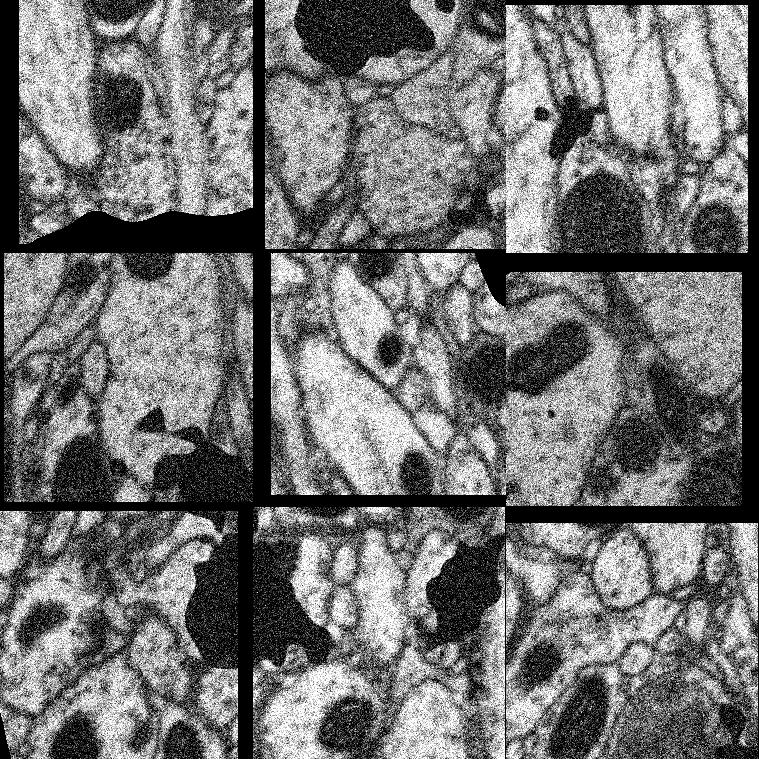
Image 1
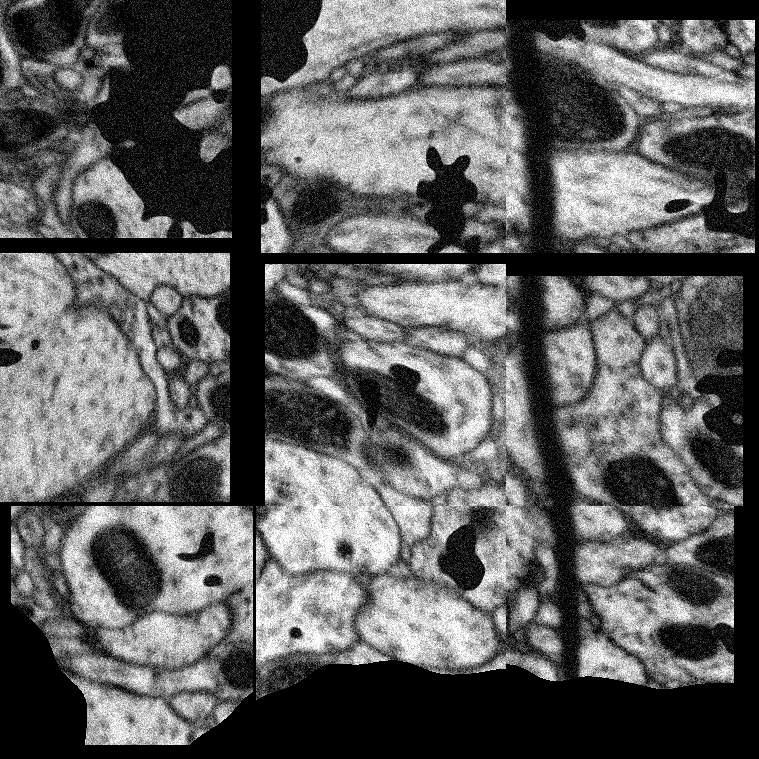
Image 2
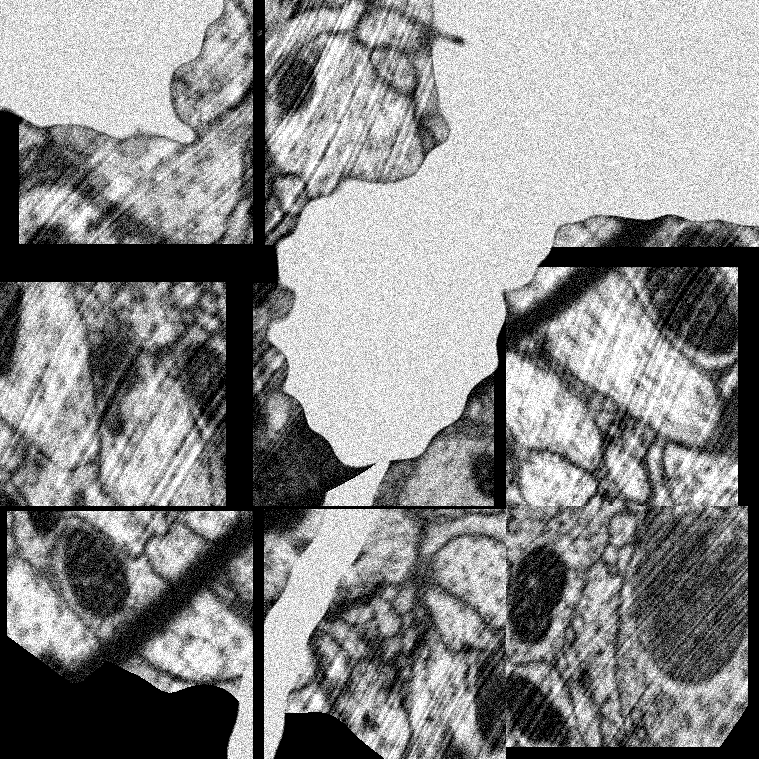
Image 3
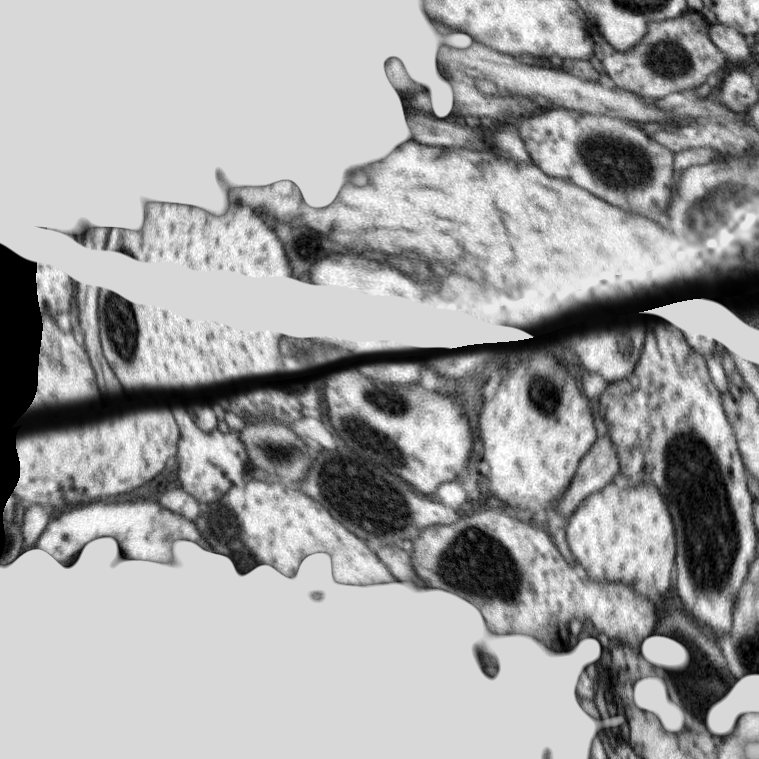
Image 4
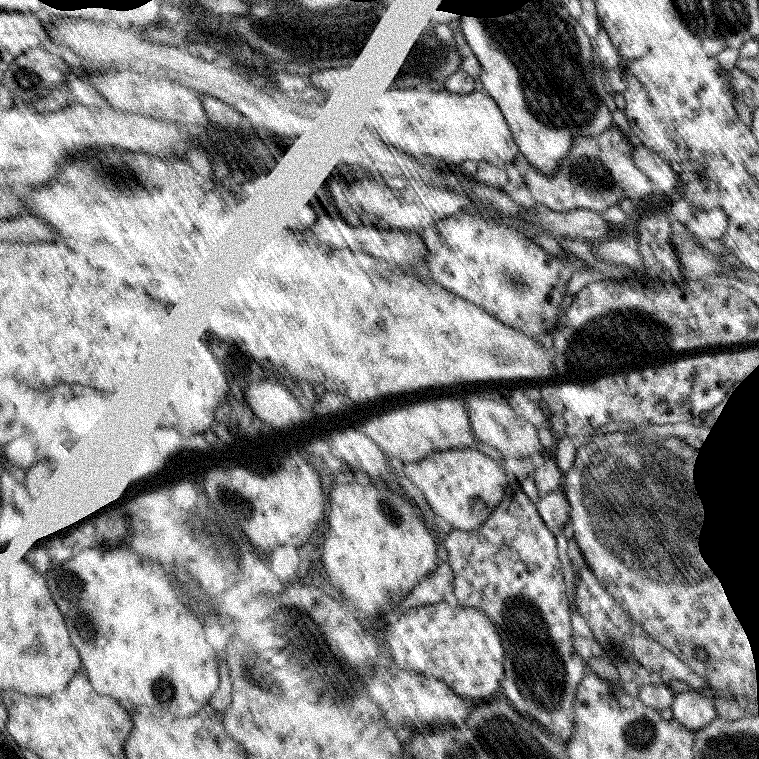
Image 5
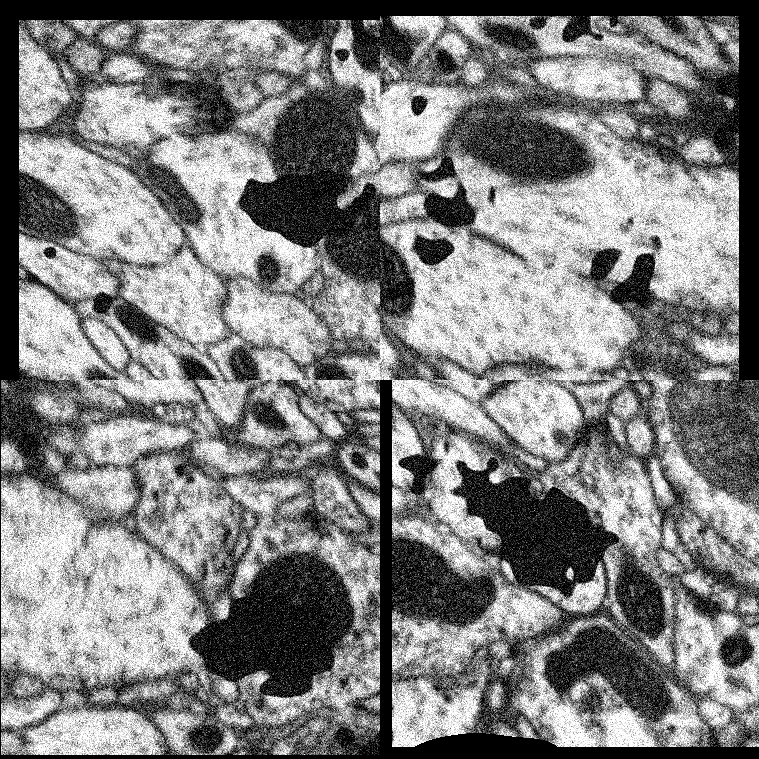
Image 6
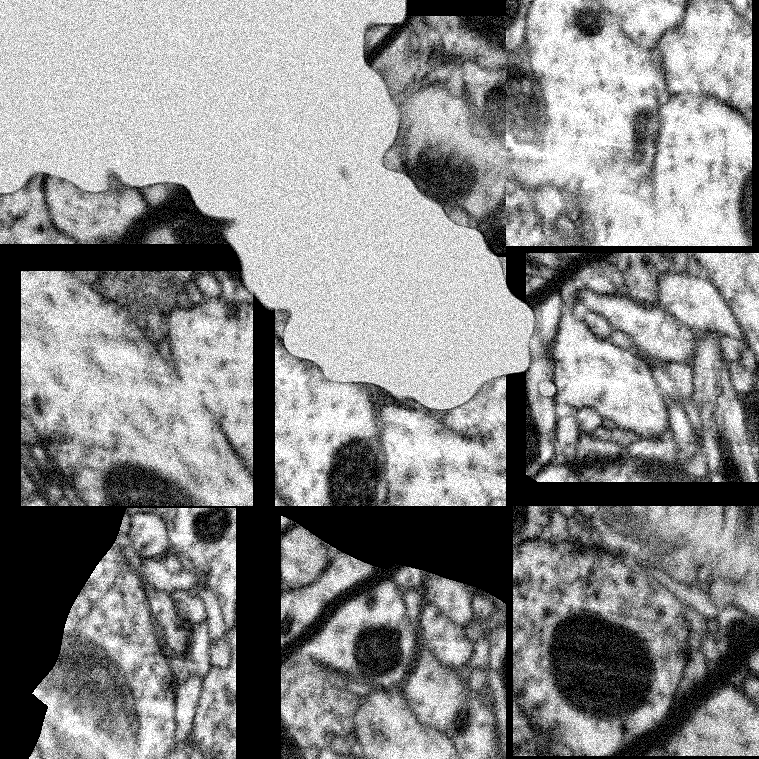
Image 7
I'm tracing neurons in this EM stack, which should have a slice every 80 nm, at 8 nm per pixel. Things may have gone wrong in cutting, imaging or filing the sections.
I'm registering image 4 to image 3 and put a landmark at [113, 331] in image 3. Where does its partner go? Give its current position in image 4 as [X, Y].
[199, 503]

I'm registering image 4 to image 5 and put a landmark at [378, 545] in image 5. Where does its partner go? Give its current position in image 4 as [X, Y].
[537, 444]

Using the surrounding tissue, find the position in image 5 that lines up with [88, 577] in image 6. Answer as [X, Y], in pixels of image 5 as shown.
[393, 312]

